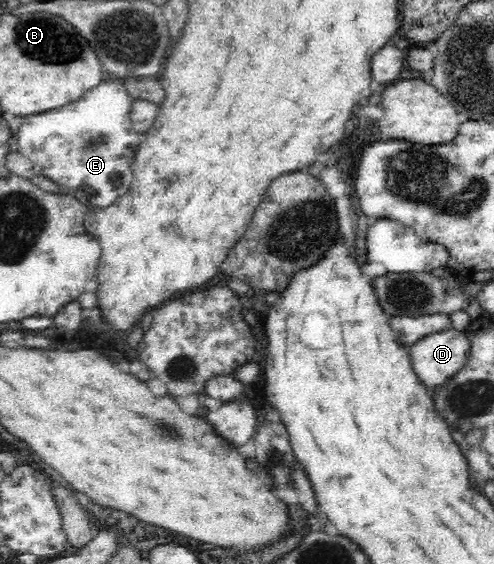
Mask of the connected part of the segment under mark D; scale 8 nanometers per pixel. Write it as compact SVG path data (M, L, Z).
M445 328L431 332L419 338L410 346L410 358L412 359L414 373L432 393L436 387L451 379L451 376L457 375L464 363L467 363L470 355L471 341L467 339L467 333L461 333L457 329Z

